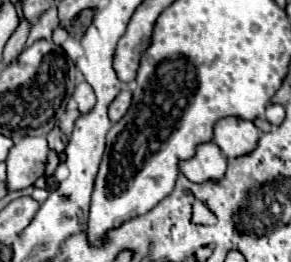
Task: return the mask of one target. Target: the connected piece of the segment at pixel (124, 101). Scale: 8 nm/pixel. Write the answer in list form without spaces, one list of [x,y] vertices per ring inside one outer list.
[[[121,90],[121,92],[117,94],[117,98],[115,98],[115,100],[111,102],[111,106],[109,106],[109,120],[111,120],[111,122],[121,120],[129,106],[131,106],[131,92],[129,92],[129,90]]]

